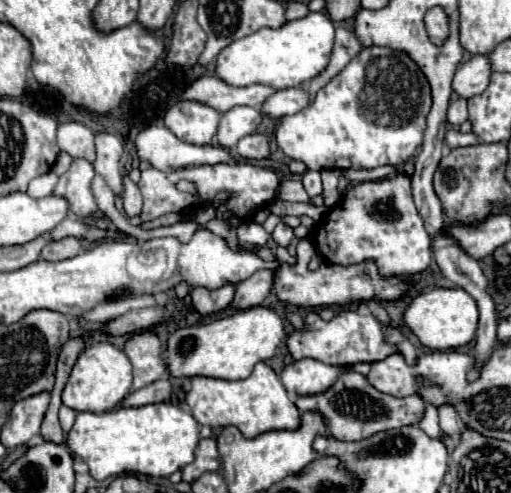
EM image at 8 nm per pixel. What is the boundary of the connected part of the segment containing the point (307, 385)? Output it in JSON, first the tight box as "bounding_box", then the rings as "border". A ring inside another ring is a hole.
{"bounding_box":[280,359,370,395],"border":[[[300,359],[282,369],[280,381],[290,395],[314,395],[326,391],[344,369],[354,369],[366,375],[370,371],[370,365],[356,363],[354,367],[334,367],[316,359]]]}

